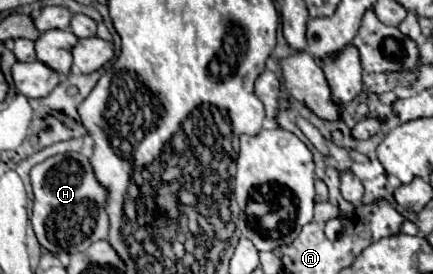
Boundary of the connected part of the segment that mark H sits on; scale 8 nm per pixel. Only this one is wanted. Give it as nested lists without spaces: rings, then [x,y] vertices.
[[[62,153],[48,157],[30,171],[30,181],[34,189],[34,211],[30,221],[44,249],[52,253],[78,253],[86,251],[94,241],[108,239],[108,191],[96,179],[86,155]]]

